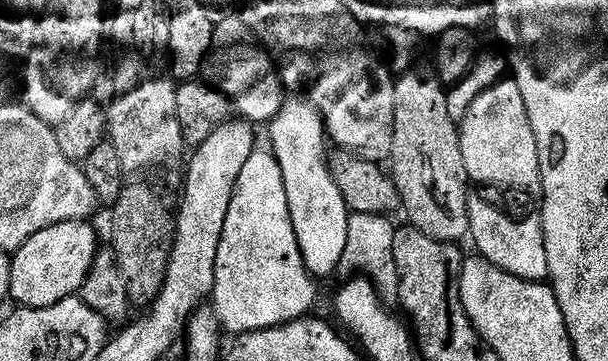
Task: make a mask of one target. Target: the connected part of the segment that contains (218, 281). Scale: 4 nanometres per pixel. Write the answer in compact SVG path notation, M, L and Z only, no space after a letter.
M256 150L245 162L233 202L229 202L229 218L225 218L225 234L221 234L221 246L217 254L213 307L219 315L219 323L228 333L260 332L272 327L273 322L301 320L308 315L311 303L319 296L316 277L305 266L303 255L289 218L289 198L285 194L285 178L281 178L281 166L267 150Z

